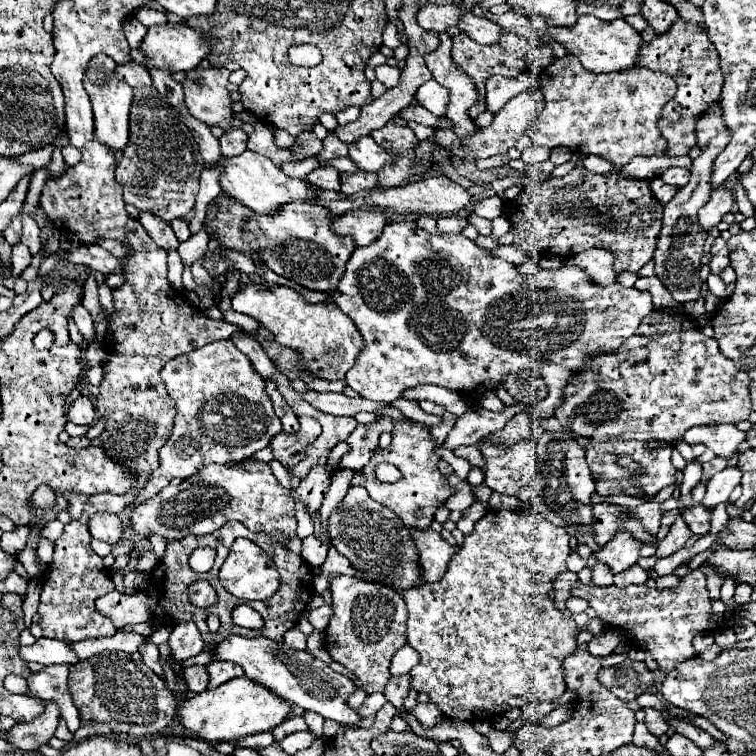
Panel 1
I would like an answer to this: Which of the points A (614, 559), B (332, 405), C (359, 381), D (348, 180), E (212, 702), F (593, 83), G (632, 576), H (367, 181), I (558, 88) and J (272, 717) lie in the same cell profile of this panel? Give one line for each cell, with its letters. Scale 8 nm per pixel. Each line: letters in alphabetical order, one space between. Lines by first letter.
A
B
C
D H
E J
F I
G

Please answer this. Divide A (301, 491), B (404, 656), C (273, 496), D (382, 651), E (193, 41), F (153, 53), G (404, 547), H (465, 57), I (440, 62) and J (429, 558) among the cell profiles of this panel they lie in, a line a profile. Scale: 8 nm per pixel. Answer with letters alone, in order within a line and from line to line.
A
B
C
D
E F
G
H
I
J

